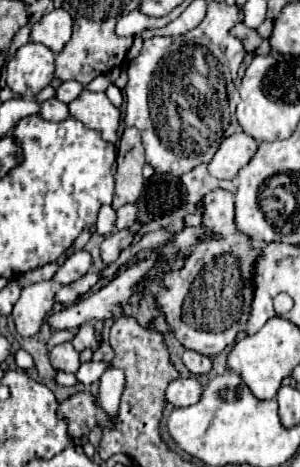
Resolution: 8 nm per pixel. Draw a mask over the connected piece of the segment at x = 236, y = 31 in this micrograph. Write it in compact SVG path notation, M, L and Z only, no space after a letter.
M238 21L238 23L230 29L230 33L242 41L242 45L244 45L244 49L246 49L248 53L256 53L258 45L260 45L260 41L262 41L260 35L258 35L254 29L248 29L242 21Z

